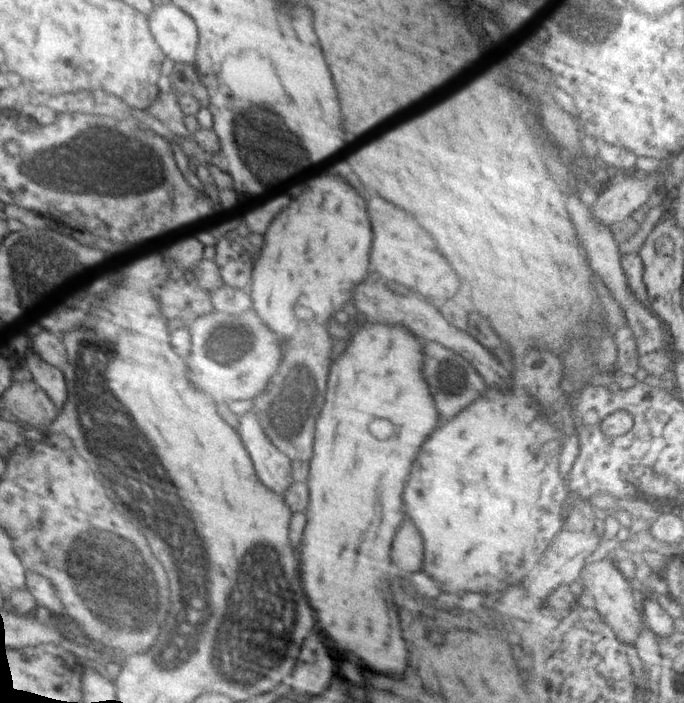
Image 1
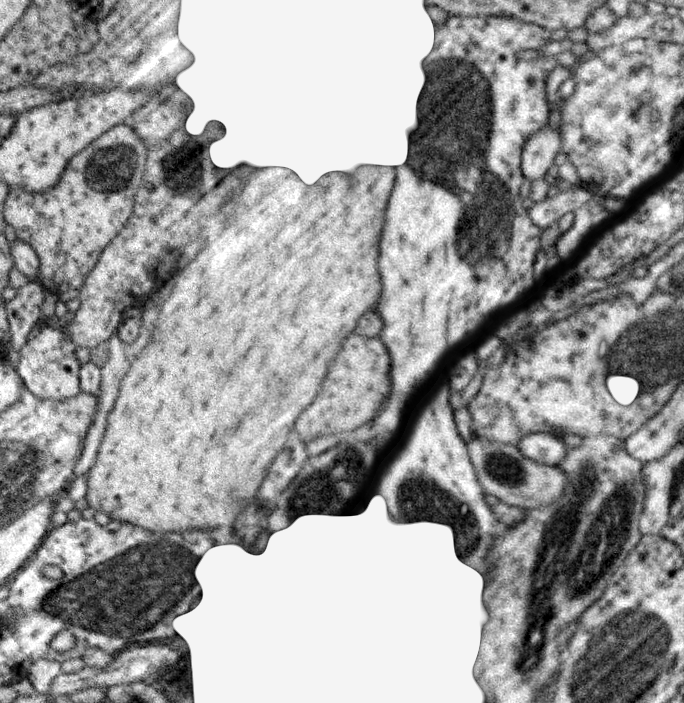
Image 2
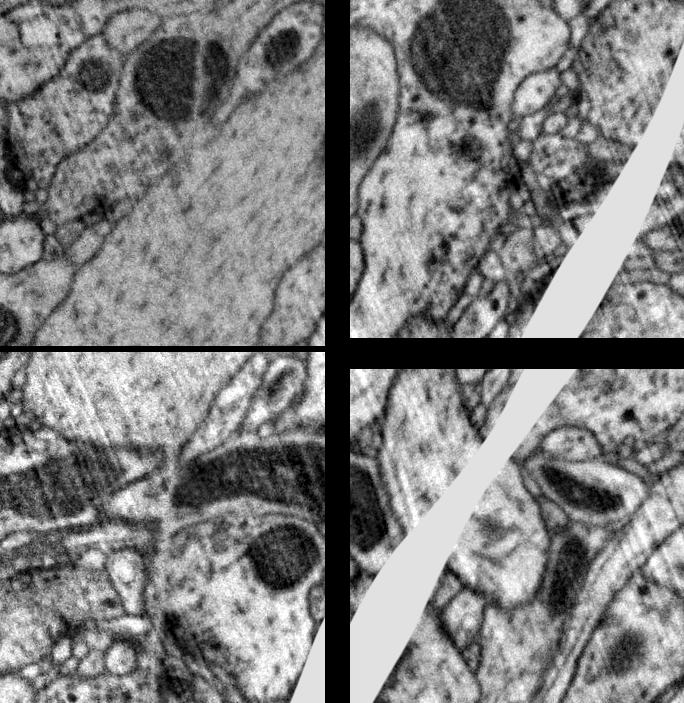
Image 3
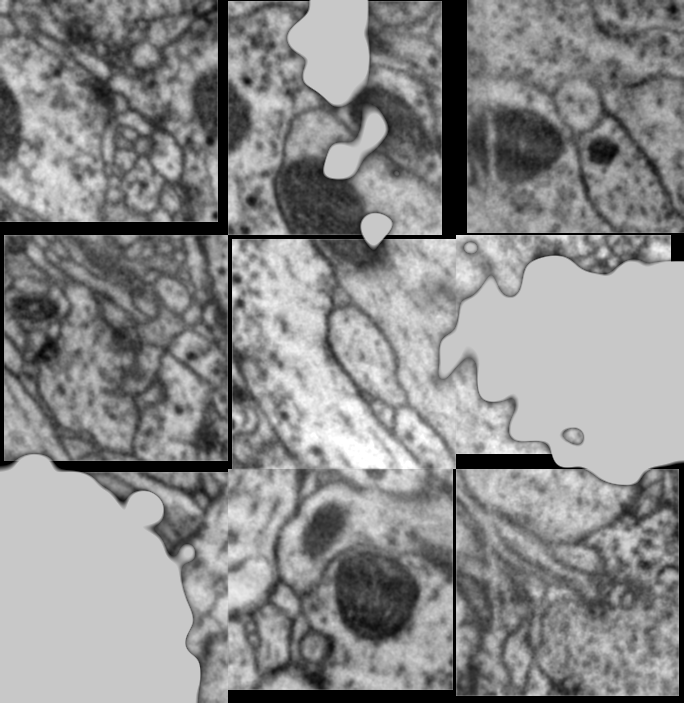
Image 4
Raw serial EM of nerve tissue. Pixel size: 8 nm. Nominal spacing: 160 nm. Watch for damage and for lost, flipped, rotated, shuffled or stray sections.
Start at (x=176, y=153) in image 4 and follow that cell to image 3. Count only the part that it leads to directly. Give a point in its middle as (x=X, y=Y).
(x=536, y=92)

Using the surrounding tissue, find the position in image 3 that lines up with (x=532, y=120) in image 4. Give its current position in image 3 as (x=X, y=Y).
(x=156, y=62)

